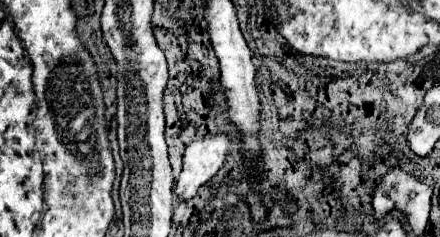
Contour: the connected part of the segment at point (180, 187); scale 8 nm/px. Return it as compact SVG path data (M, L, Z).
M225 134L201 138L187 146L183 154L183 170L175 184L179 200L191 200L197 190L217 174L225 162L229 146L231 140Z

